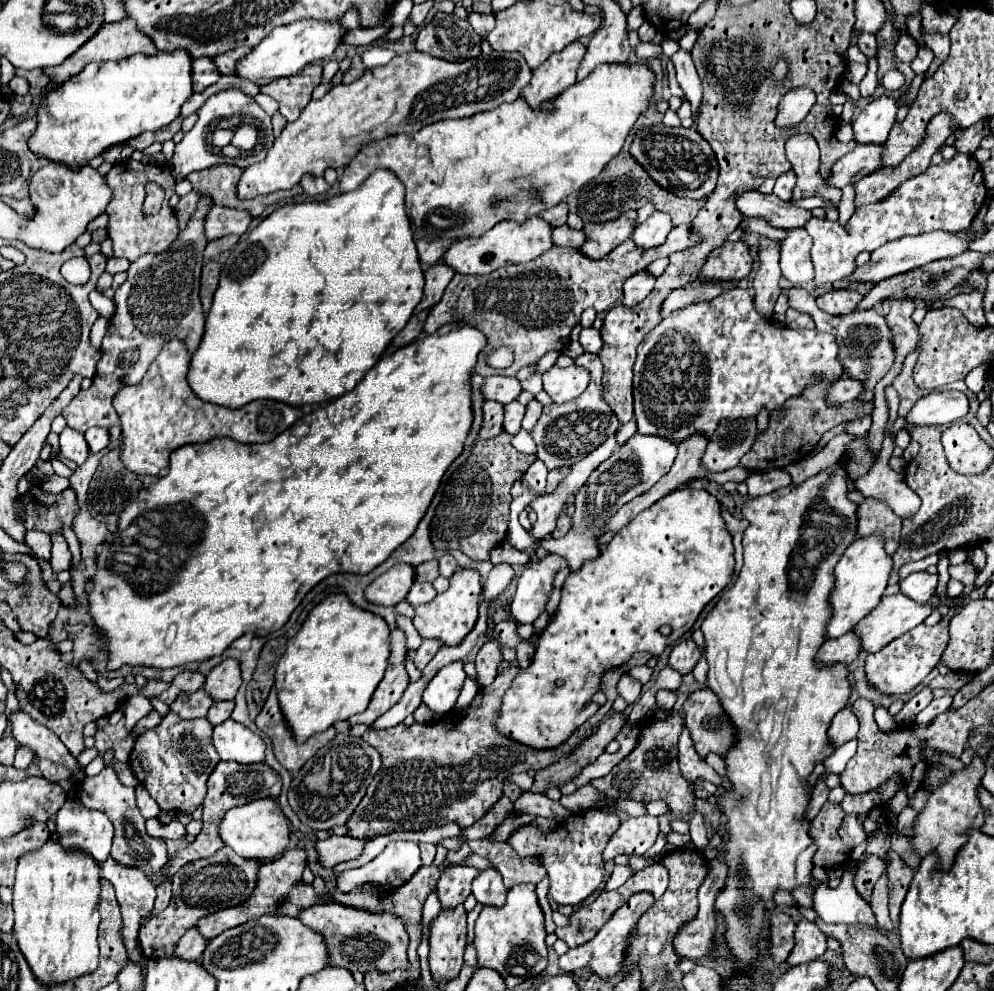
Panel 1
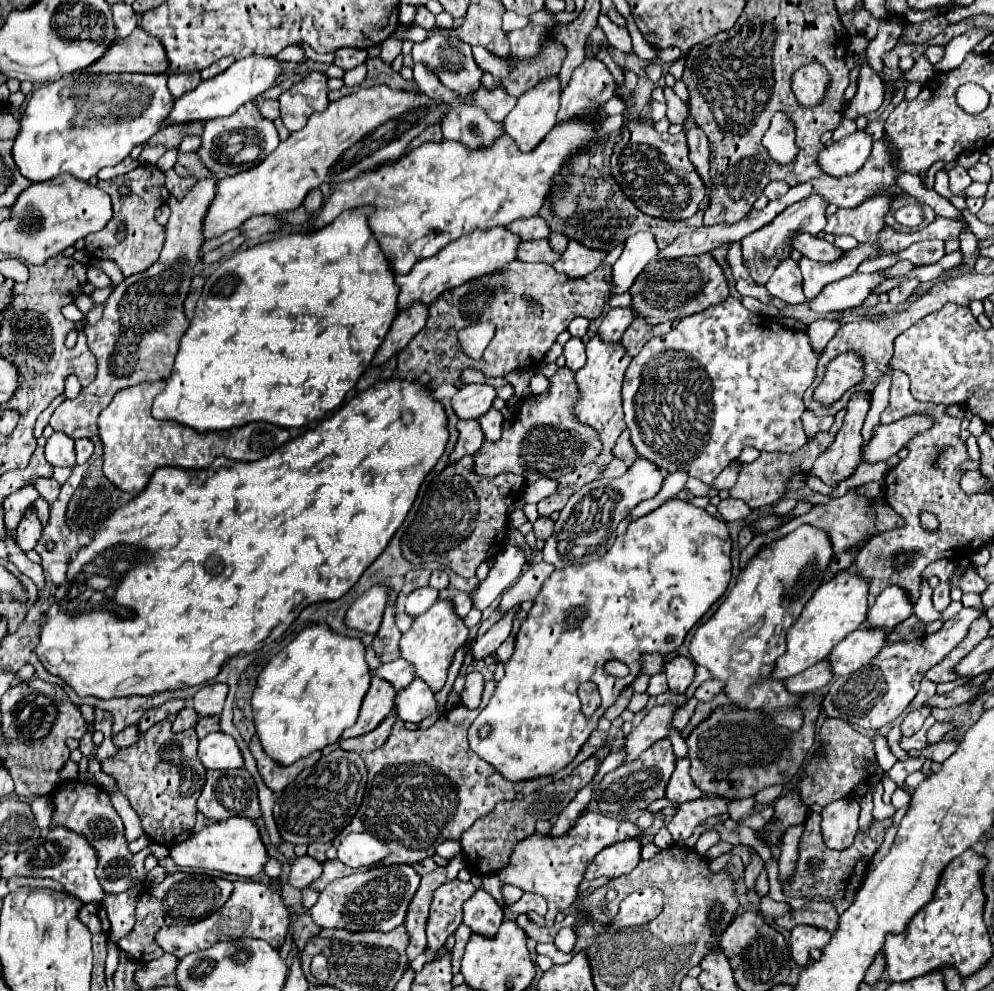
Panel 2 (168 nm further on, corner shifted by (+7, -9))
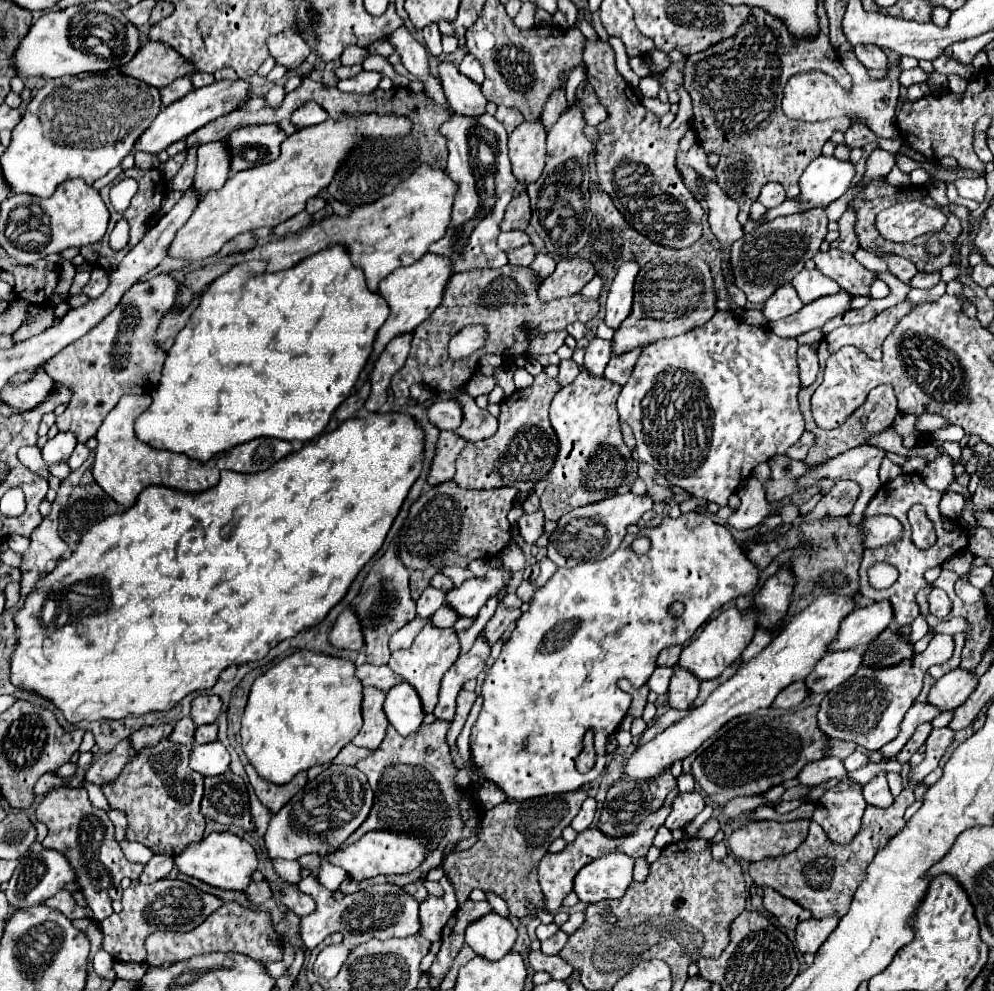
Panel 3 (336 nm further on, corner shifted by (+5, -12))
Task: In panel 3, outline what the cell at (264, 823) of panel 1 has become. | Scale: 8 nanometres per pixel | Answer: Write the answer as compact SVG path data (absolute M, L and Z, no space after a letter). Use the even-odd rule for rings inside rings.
M214 831L200 843L192 843L190 847L186 847L186 851L182 851L182 855L176 855L174 863L182 873L190 877L202 879L214 887L240 889L240 891L244 891L252 883L252 873L258 869L258 857L254 847L230 831L222 833Z

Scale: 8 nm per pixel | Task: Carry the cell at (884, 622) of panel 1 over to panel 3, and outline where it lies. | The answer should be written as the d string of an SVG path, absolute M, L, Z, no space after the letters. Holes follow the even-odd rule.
M830 651L826 653L812 673L806 677L806 685L812 693L824 693L846 679L850 679L862 665L862 651Z

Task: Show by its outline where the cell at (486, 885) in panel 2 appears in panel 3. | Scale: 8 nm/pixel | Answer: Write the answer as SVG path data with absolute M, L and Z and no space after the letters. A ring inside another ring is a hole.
M560 929L554 937L542 941L542 947L540 947L540 949L542 949L544 953L560 953L562 947L566 945L566 941L568 941L568 933L564 933L564 931Z

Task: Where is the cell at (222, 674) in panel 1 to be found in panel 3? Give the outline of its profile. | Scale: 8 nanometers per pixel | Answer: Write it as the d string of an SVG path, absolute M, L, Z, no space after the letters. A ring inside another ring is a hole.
M198 695L192 701L192 719L196 725L206 725L214 723L220 715L222 709L222 699L218 695Z

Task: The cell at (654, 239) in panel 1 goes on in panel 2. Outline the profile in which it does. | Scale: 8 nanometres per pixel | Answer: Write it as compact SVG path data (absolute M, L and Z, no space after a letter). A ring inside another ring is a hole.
M636 232L636 236L630 236L624 244L622 256L612 266L612 282L614 282L612 294L628 292L636 276L656 254L658 254L658 248L650 232Z

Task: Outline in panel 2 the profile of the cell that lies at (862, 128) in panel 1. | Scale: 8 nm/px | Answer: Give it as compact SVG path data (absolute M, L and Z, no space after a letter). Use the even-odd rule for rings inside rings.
M854 132L826 146L818 154L816 164L824 174L832 178L850 176L862 168L864 160L870 156L870 150L872 150L872 138L866 132Z

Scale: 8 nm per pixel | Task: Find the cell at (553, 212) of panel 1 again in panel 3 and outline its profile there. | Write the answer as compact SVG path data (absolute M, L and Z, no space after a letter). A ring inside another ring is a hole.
M504 231L498 237L498 247L502 251L510 251L510 249L518 249L522 245L530 243L530 235L526 231Z

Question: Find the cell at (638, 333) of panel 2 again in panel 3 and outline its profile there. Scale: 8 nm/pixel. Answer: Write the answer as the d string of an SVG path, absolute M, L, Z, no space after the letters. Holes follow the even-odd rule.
M638 347L638 349L634 349L634 351L628 351L626 355L614 355L614 357L610 359L610 363L606 365L604 377L610 379L610 381L614 381L614 383L624 385L624 383L628 381L630 373L632 373L634 365L636 365L636 359L640 357L640 353L642 353L644 349L646 349L646 347Z

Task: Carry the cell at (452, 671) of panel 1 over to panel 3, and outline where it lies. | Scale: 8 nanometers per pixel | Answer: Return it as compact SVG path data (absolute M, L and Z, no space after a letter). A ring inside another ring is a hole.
M400 683L386 693L384 711L390 725L400 735L412 735L414 731L418 731L424 719L424 709L418 693L414 691L414 687L408 687L408 683Z

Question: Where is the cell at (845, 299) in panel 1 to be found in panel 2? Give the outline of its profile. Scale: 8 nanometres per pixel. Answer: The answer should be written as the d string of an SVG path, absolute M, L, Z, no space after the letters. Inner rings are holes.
M820 318L820 320L814 320L806 334L810 338L810 346L814 352L822 352L824 346L828 344L828 340L836 334L836 328L840 328L840 324L836 320L826 320L826 318Z

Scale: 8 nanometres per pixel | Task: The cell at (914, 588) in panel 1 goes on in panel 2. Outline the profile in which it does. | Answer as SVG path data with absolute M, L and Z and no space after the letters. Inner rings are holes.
M888 586L874 602L874 606L866 612L866 626L868 628L882 628L890 632L894 626L904 622L912 614L912 602L902 588Z

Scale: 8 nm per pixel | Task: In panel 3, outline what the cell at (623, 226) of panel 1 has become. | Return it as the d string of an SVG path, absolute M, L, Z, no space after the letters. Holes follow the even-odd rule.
M566 257L556 265L556 271L546 277L538 289L542 301L570 297L580 293L582 287L596 275L594 265L582 257Z

